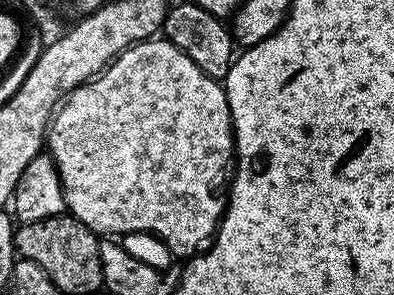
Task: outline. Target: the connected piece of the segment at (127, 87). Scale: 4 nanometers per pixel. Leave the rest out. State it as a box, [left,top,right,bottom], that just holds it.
[46,37,236,261]

